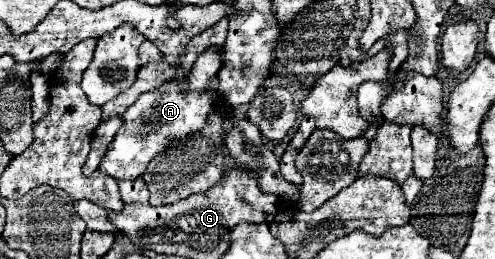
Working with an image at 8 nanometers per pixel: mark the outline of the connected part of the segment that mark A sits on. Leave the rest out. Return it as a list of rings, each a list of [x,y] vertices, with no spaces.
[[[210,46],[206,52],[198,56],[186,78],[168,80],[162,88],[156,88],[154,92],[144,92],[134,102],[134,106],[126,108],[122,116],[122,126],[116,132],[98,168],[116,180],[136,180],[142,176],[150,160],[156,154],[164,152],[172,140],[192,132],[200,132],[208,124],[208,114],[216,104],[216,92],[208,90],[208,84],[210,80],[216,78],[220,66],[222,66],[222,48]]]

